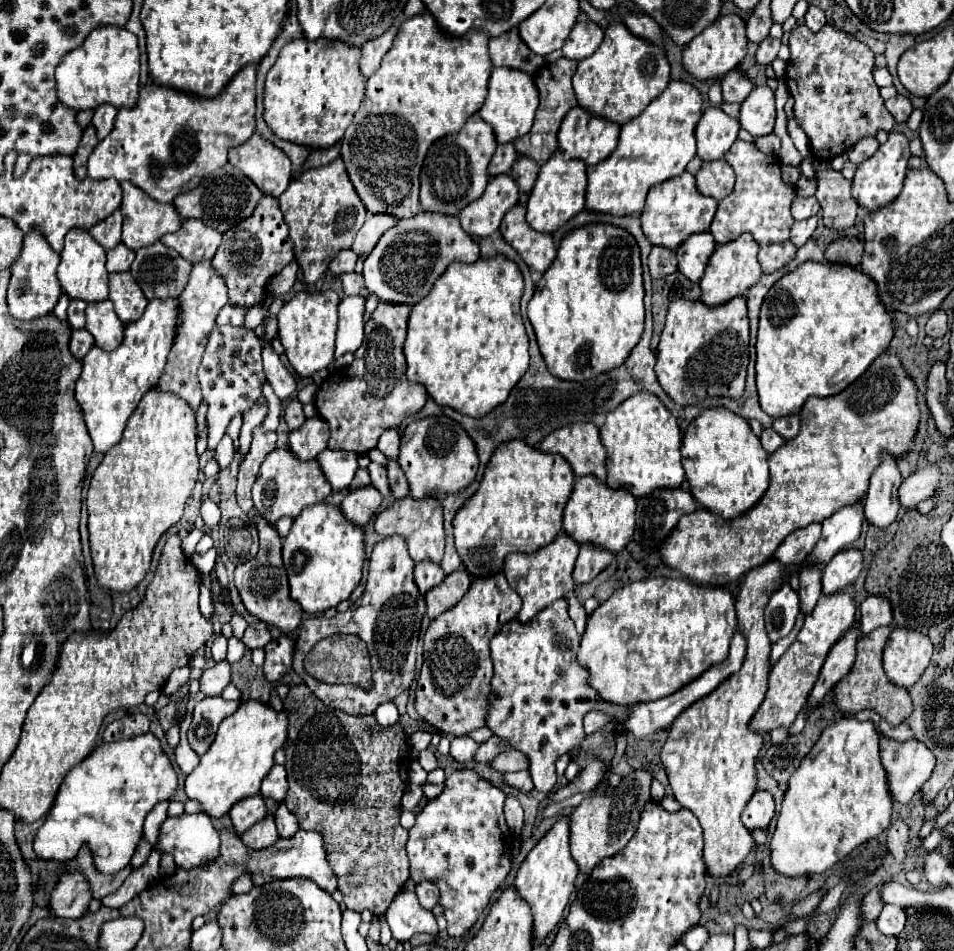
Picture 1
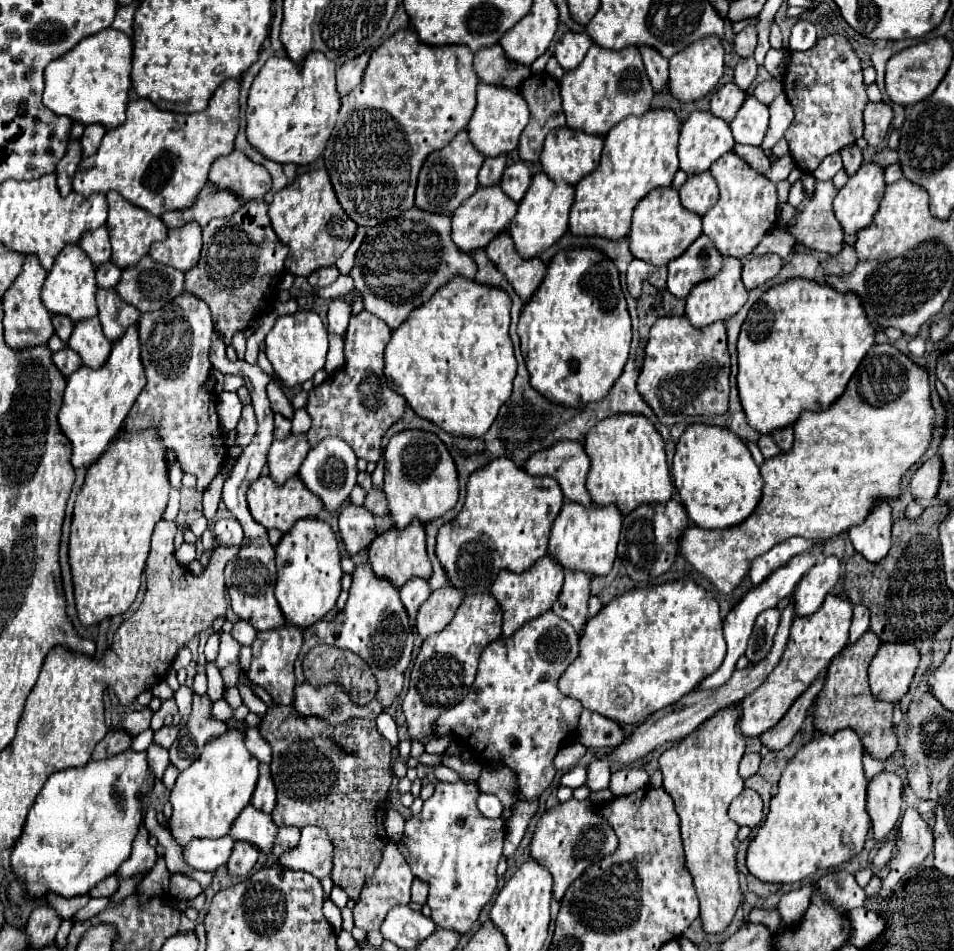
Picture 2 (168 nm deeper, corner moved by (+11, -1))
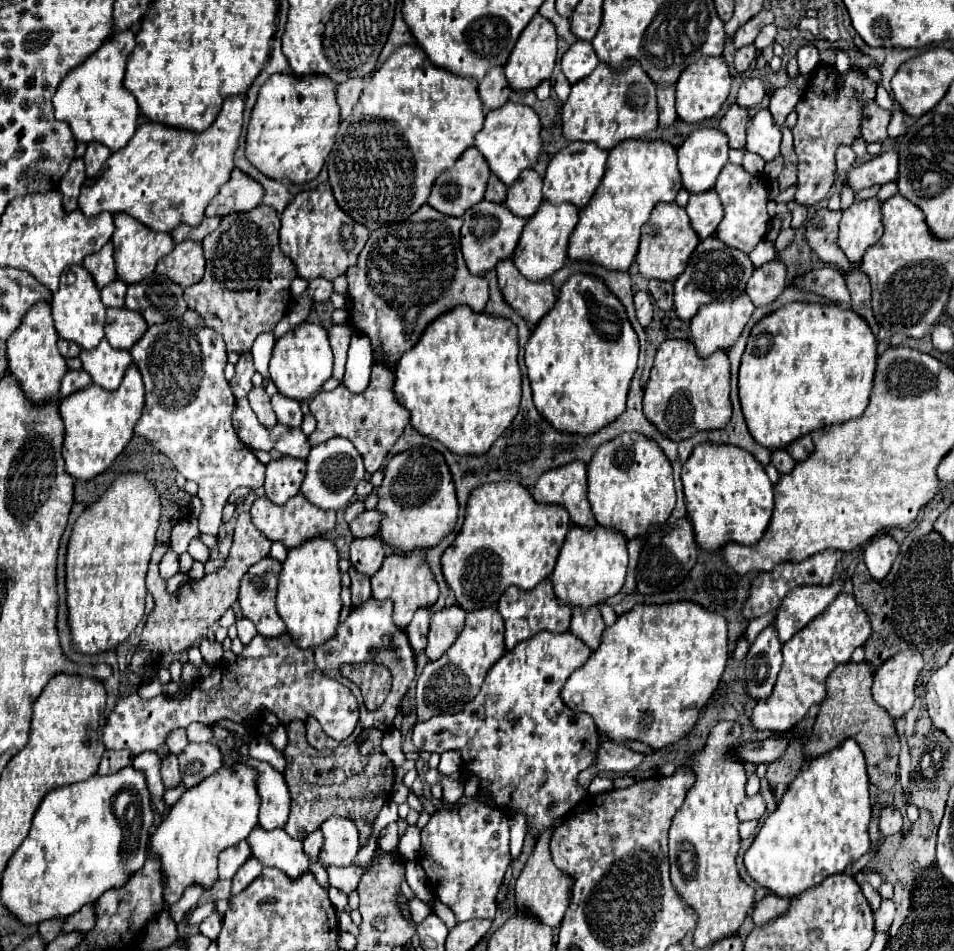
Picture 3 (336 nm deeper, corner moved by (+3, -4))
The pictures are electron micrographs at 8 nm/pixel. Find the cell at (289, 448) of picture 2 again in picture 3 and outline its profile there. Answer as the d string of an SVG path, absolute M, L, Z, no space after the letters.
M282 456L280 460L272 460L266 466L264 494L274 504L286 504L292 496L300 492L304 474L306 474L306 462L298 458Z

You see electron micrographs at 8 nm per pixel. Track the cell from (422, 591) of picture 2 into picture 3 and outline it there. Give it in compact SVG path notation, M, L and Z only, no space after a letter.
M420 608L420 610L414 614L414 620L410 622L410 626L406 628L406 634L408 634L408 640L410 640L410 648L414 650L414 654L420 654L420 652L426 648L428 620L430 620L428 608Z

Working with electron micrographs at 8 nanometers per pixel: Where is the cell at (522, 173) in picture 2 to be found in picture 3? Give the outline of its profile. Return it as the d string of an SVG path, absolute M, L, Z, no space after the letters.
M524 170L508 188L506 208L520 218L530 218L542 204L542 176L536 170Z

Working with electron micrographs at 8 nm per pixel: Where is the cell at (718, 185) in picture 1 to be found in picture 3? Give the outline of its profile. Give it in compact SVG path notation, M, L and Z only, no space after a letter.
M708 190L704 194L692 194L686 204L686 212L700 240L712 236L724 216L724 208L722 202L718 200L716 190Z

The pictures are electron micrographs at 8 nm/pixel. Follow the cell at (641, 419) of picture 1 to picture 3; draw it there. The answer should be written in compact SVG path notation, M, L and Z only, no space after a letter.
M626 432L622 436L616 436L614 440L602 444L594 452L588 464L588 500L592 504L592 512L598 526L614 528L622 532L626 540L646 536L650 528L664 524L674 510L676 492L674 492L674 480L672 480L672 466L654 440L648 440L636 432Z

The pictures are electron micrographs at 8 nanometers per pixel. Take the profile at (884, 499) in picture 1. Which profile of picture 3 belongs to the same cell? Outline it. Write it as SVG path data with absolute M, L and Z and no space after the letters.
M878 534L870 540L864 552L864 564L876 580L882 580L890 572L898 552L900 552L900 546L894 542L892 536Z

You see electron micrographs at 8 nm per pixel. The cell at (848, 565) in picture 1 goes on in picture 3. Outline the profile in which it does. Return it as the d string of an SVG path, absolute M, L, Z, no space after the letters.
M836 578L830 586L800 586L790 590L776 608L778 614L772 622L780 640L788 642L810 620L822 614L838 596L842 584L844 582Z

